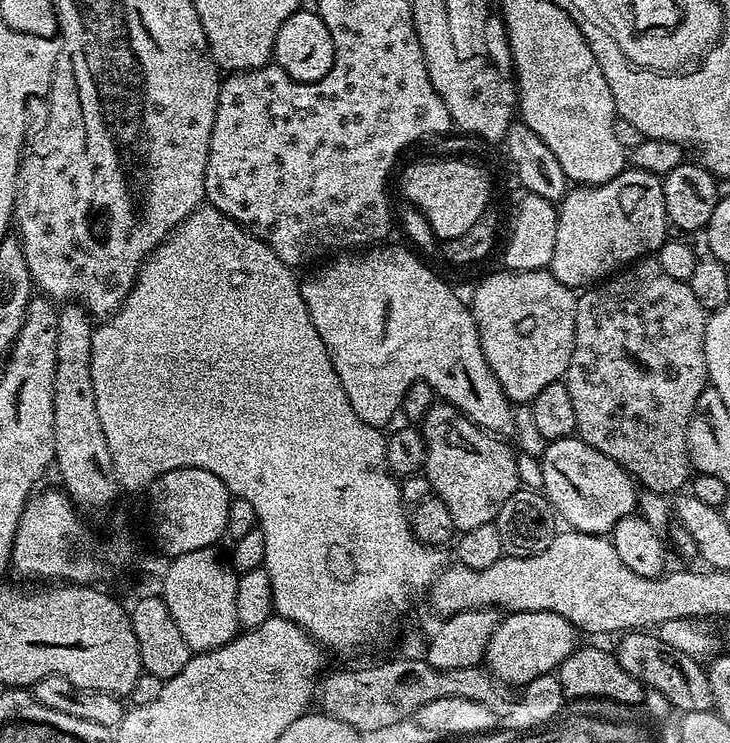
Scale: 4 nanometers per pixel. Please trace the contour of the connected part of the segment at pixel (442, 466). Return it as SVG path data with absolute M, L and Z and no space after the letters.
M443 402L433 404L432 409L423 418L422 431L426 444L422 475L430 482L434 495L442 502L446 502L446 510L450 510L450 518L454 518L457 533L493 523L498 510L502 510L506 498L510 498L510 494L514 494L522 486L516 465L517 453L512 453L511 446L499 435L479 428L471 418L462 415L453 404Z

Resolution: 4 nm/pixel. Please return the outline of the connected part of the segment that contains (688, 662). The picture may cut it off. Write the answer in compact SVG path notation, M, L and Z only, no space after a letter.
M632 630L619 637L620 645L614 648L616 660L645 689L654 688L672 703L673 709L685 712L713 711L712 690L705 665L695 656L687 656L662 642L656 634L648 630Z

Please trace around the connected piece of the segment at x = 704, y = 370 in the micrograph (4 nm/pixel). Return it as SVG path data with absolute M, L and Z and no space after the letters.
M644 258L607 279L585 287L576 298L576 329L574 330L574 350L570 358L570 366L566 373L566 383L570 390L570 399L574 405L574 418L576 419L575 435L579 439L585 440L594 450L602 450L606 458L614 458L618 466L627 470L633 480L639 482L645 489L650 491L671 494L679 493L680 487L689 483L694 469L688 460L688 423L694 414L694 406L698 398L709 387L708 367L706 366L706 354L704 353L704 343L706 342L706 322L709 313L705 312L702 302L694 298L694 290L690 290L687 280L670 278L666 270L655 258Z

